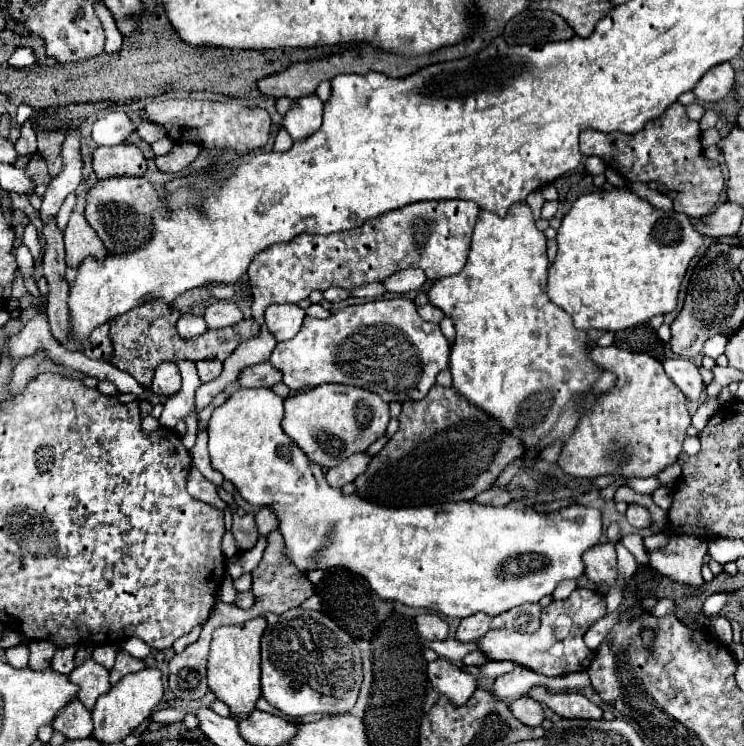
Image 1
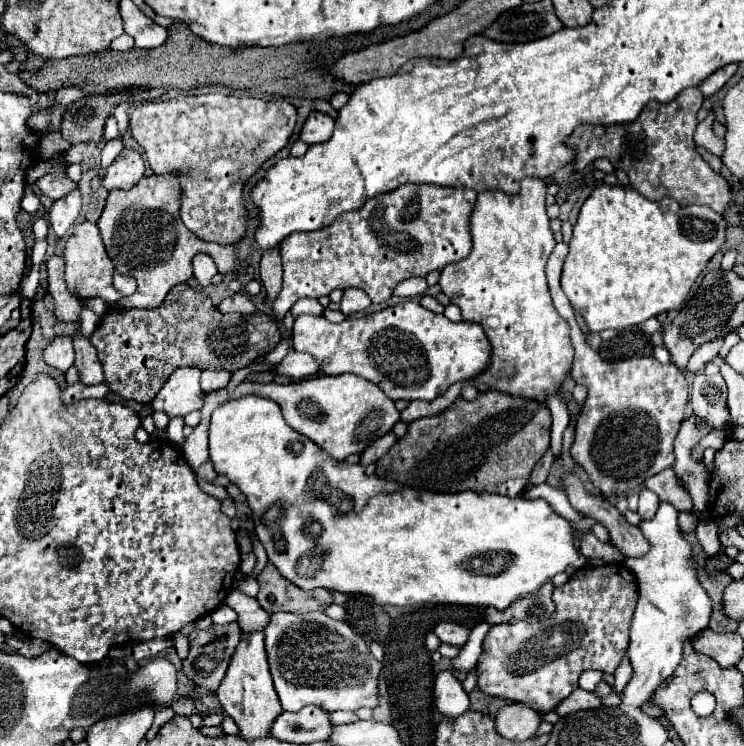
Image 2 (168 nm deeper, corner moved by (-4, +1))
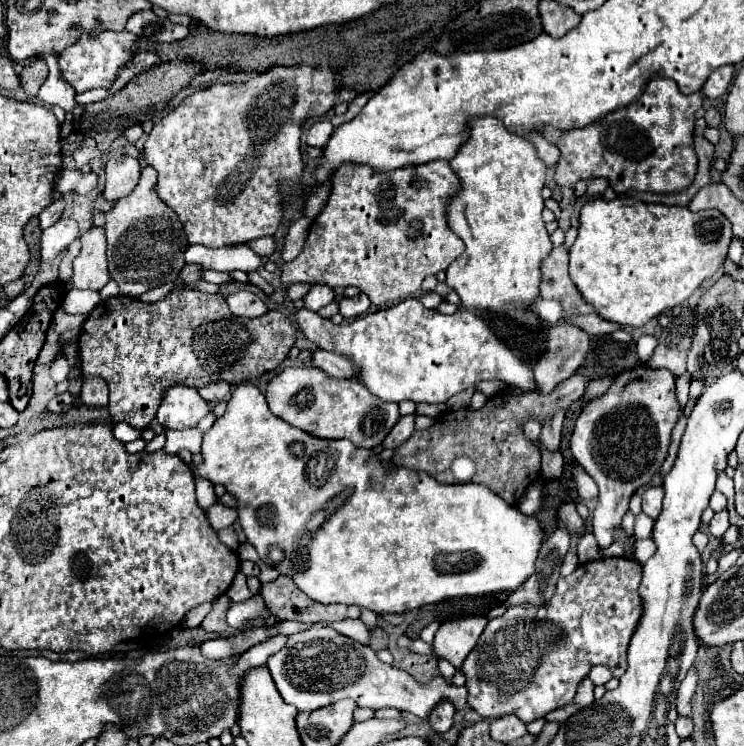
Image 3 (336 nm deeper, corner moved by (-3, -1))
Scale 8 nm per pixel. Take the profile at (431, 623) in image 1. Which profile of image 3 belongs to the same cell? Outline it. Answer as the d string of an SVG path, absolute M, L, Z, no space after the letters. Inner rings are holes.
M482 615L466 617L466 619L456 619L456 621L446 621L440 625L432 649L438 659L446 659L454 667L460 669L462 661L474 649L478 637L482 635L488 619Z

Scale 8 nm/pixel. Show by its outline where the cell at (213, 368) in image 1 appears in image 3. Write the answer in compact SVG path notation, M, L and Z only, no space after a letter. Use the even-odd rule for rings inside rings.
M220 381L220 383L214 383L214 385L206 385L206 387L198 389L198 391L200 391L202 399L206 399L212 405L216 405L216 403L220 403L220 401L226 399L226 395L230 393L230 385L226 385L224 381Z

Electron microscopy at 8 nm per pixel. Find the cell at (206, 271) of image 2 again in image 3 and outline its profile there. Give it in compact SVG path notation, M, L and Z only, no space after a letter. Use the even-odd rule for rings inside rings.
M190 245L186 249L186 263L202 265L214 271L258 271L262 257L254 253L248 245L232 245L222 249L208 249L204 245Z

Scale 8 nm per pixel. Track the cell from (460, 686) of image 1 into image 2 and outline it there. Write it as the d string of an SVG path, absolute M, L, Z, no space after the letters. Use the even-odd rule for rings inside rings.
M439 671L435 681L435 705L447 717L459 717L469 709L469 695L453 671Z

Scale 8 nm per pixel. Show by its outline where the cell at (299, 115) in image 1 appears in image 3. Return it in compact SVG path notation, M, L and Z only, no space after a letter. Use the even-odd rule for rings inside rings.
M320 119L320 121L316 121L316 123L310 127L308 137L306 137L306 143L308 143L310 147L324 147L324 145L328 143L332 131L334 131L332 123L330 123L328 119Z

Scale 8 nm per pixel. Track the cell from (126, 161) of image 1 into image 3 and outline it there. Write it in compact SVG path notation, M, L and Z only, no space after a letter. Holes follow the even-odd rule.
M120 155L112 157L106 163L106 185L104 185L104 199L118 201L122 197L128 197L140 179L140 163L136 157Z

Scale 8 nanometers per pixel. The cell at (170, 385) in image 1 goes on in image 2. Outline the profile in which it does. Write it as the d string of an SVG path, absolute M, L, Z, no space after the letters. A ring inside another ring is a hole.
M195 367L175 369L151 401L153 411L165 411L169 417L185 417L187 413L203 407L205 393L199 387L199 373L201 371Z

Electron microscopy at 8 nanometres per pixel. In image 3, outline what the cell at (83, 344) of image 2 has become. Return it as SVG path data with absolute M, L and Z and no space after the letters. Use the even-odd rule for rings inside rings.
M84 379L82 383L82 403L86 407L106 407L108 405L108 385L102 379Z

